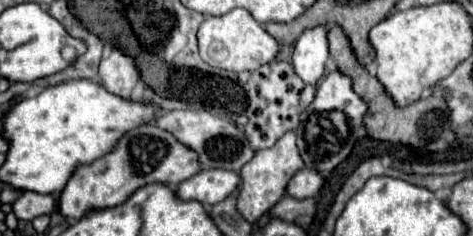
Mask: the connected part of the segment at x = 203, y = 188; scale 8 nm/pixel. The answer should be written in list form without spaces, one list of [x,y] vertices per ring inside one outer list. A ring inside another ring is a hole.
[[[207,169],[199,171],[191,179],[183,181],[179,185],[179,197],[181,199],[195,199],[203,205],[215,205],[227,199],[241,183],[241,175],[237,171],[219,171],[219,169]]]

